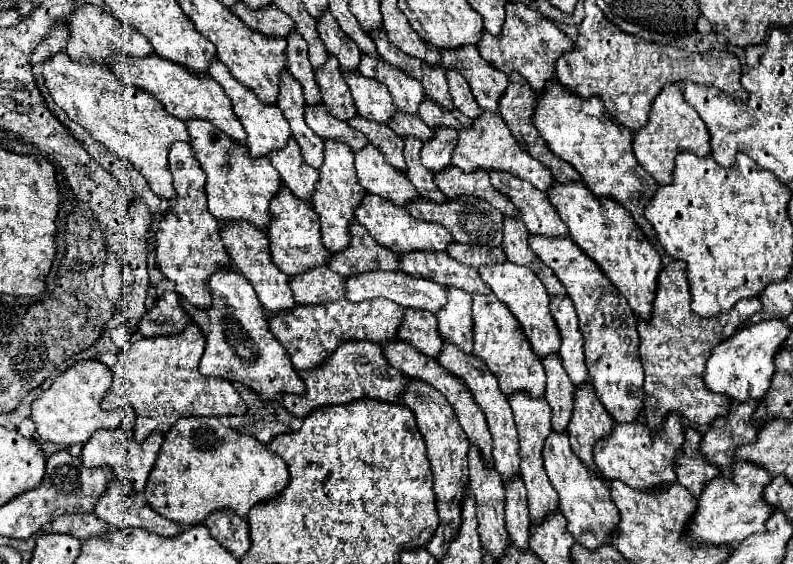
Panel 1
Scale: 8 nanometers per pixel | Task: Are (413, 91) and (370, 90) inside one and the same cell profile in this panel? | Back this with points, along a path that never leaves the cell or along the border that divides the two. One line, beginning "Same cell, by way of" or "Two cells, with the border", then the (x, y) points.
Two cells, with the border (357, 70), (362, 75), (371, 77), (388, 87), (393, 104), (397, 108)

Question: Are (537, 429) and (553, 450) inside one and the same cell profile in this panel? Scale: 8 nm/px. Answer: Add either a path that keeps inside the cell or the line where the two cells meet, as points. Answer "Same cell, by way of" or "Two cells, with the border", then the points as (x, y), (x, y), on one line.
Two cells, with the border (551, 430), (544, 441), (542, 455), (548, 477), (559, 495), (559, 508)

